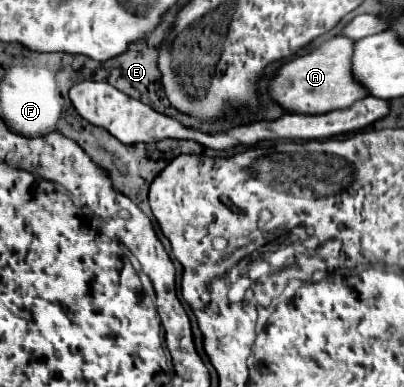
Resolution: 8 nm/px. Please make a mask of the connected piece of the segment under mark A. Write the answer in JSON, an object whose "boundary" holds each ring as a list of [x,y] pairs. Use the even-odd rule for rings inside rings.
{"boundary":[[[339,35],[329,39],[321,47],[295,57],[287,65],[283,65],[275,75],[271,83],[271,95],[285,109],[309,115],[321,115],[335,109],[351,107],[355,101],[369,95],[363,85],[357,85],[357,81],[353,81],[353,45],[355,41],[349,41],[349,37]]]}

